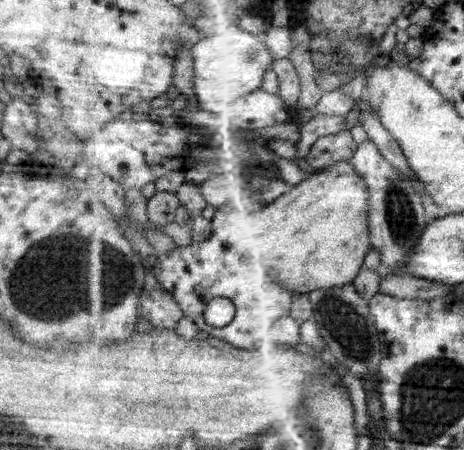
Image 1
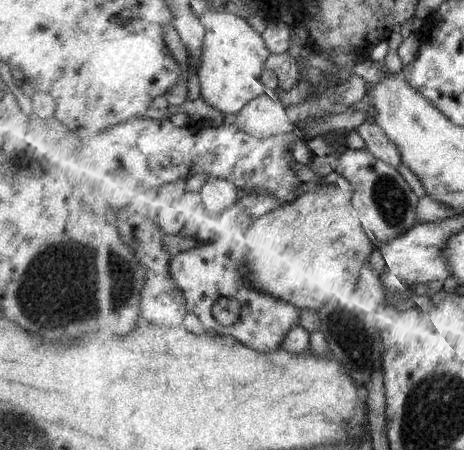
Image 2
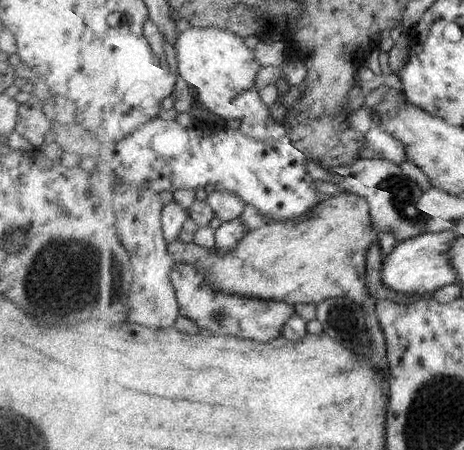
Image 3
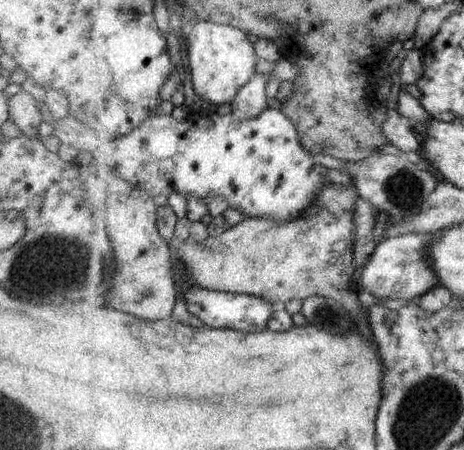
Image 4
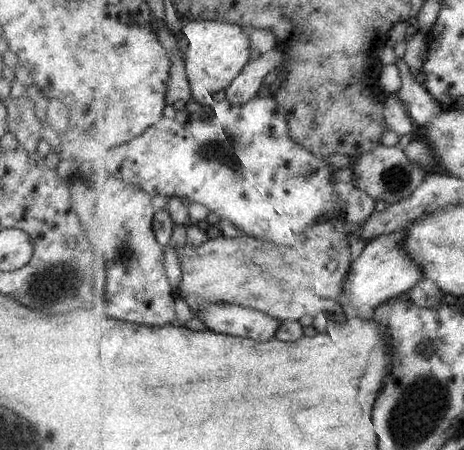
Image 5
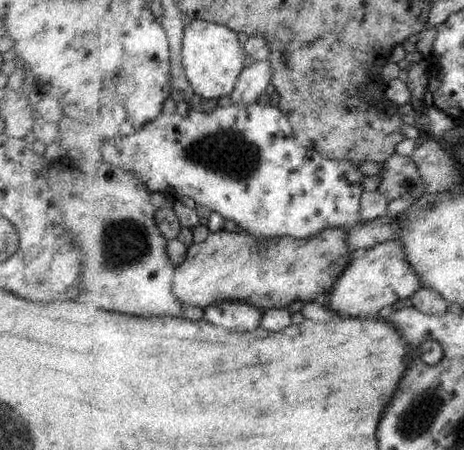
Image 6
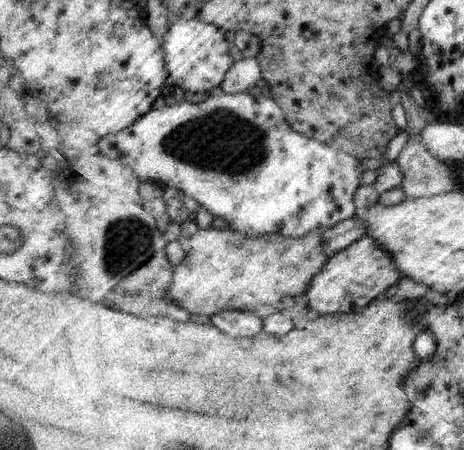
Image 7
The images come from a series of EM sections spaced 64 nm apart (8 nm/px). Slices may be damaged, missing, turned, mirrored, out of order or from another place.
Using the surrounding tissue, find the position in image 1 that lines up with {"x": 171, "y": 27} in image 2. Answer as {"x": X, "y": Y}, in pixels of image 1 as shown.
{"x": 160, "y": 35}

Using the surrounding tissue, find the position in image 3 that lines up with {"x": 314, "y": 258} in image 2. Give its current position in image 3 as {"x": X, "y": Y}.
{"x": 323, "y": 256}

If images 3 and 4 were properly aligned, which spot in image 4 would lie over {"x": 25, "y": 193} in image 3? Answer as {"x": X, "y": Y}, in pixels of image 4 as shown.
{"x": 22, "y": 182}

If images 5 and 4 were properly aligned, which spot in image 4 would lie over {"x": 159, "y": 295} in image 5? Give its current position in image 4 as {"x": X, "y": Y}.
{"x": 160, "y": 288}

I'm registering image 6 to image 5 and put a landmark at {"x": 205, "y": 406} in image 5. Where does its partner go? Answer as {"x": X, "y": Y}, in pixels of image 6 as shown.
{"x": 190, "y": 405}

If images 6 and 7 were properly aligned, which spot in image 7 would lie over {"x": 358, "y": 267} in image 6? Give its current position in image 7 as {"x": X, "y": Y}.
{"x": 346, "y": 259}

